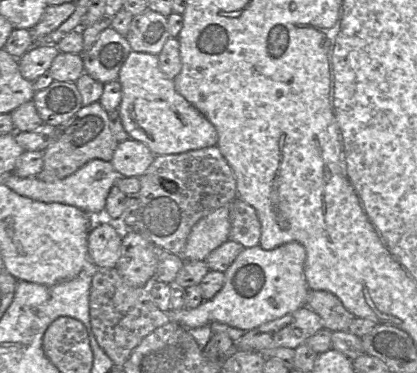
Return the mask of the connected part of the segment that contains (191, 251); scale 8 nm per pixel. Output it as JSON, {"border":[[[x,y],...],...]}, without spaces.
{"border":[[[225,204],[201,218],[191,229],[182,254],[184,260],[205,261],[207,256],[229,240],[230,204]]]}

